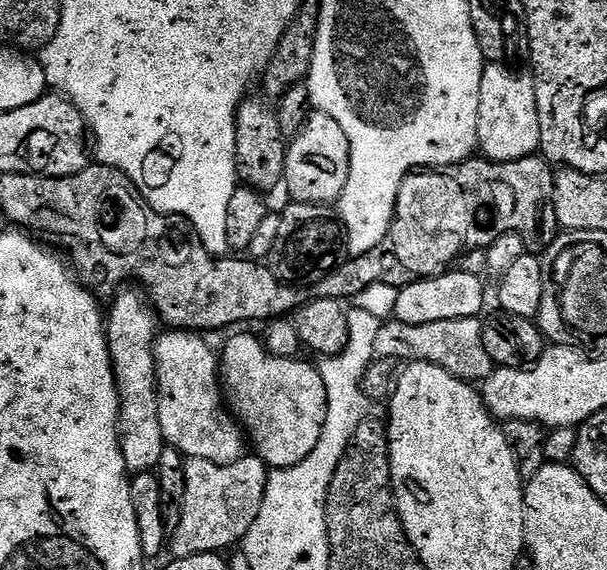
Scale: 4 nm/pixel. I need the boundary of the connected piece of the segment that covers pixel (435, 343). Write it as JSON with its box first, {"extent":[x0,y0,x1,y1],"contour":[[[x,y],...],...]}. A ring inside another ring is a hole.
{"extent":[375,316,497,382],"contour":[[[470,316],[428,324],[387,322],[377,336],[375,355],[379,358],[392,356],[395,360],[403,360],[402,362],[414,362],[421,356],[427,364],[441,366],[457,378],[468,382],[482,382],[491,377],[497,365],[489,358],[484,340],[485,324],[481,321],[482,319]],[[419,336],[423,336],[423,352],[418,352]]]}

